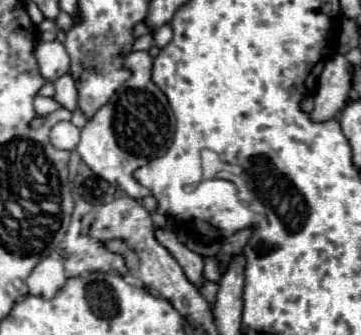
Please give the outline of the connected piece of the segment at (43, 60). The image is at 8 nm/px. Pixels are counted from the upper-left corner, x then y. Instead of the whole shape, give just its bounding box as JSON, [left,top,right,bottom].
[34,40,70,80]

